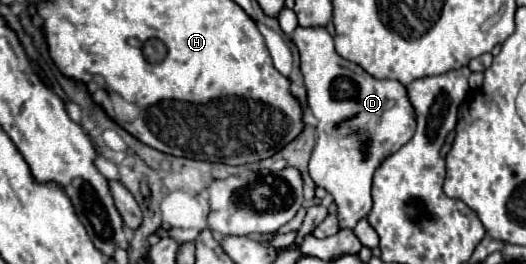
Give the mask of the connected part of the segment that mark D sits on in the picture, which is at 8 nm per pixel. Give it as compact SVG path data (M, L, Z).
M297 27L291 39L299 49L309 109L319 119L309 175L317 187L333 195L339 227L353 229L371 209L375 169L413 137L415 109L403 83L375 79L363 67L339 57L333 37L323 27Z

